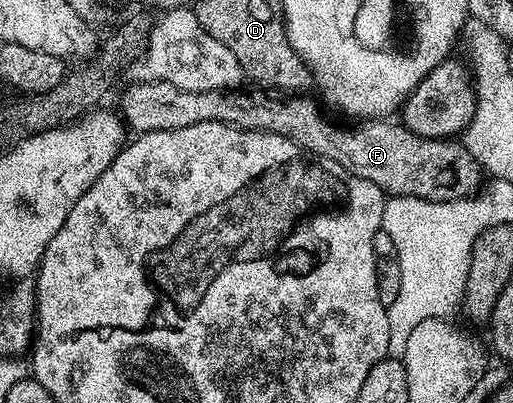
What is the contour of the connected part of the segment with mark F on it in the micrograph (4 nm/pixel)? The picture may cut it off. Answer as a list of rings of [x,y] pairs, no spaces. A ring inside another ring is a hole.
[[[136,82],[124,94],[124,99],[118,105],[127,129],[145,134],[155,130],[173,130],[186,128],[190,124],[203,122],[225,122],[237,126],[239,130],[265,130],[278,136],[286,136],[294,140],[309,154],[317,158],[329,158],[342,168],[346,168],[354,176],[362,176],[362,180],[370,180],[385,195],[398,198],[421,198],[431,202],[449,202],[455,198],[469,197],[481,189],[480,174],[482,167],[474,160],[474,156],[463,141],[446,138],[419,138],[414,132],[396,120],[364,120],[356,126],[335,126],[326,115],[320,111],[321,103],[308,96],[281,96],[264,88],[229,88],[227,90],[211,90],[210,92],[192,92],[183,90],[169,82]]]

